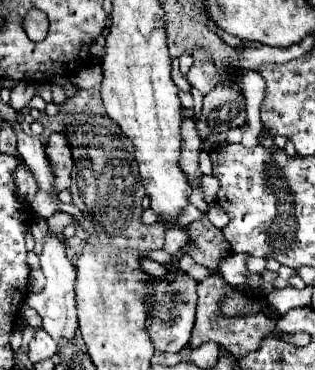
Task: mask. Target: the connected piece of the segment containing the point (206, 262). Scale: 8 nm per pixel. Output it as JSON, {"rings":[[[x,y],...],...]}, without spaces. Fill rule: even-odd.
{"rings":[[[207,218],[195,220],[187,228],[187,232],[191,236],[191,244],[183,253],[177,252],[173,255],[173,260],[180,260],[182,254],[187,254],[197,264],[203,264],[207,268],[217,268],[217,262],[231,254],[229,242],[223,238],[221,230],[215,228]]]}

